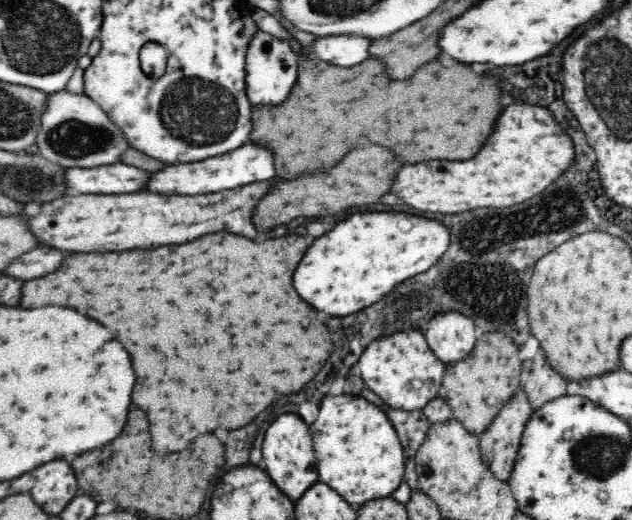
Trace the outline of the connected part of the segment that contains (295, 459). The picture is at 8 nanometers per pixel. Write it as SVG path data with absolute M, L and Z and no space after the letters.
M281 415L265 434L263 443L263 459L265 472L279 491L294 503L299 501L305 491L309 491L315 483L319 482L317 473L318 461L313 451L313 441L309 435L309 427L297 415Z

